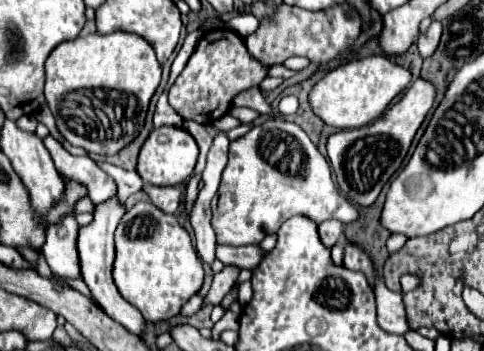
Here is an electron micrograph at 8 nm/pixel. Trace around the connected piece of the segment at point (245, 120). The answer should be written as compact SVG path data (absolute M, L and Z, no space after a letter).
M232 107L229 113L233 117L237 117L242 124L250 124L250 122L254 122L259 116L258 112L248 107Z

